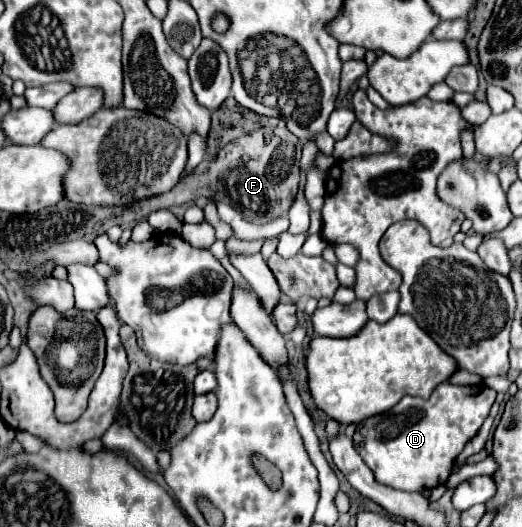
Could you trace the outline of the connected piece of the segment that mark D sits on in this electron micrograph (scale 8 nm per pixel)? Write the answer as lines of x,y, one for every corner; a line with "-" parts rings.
448,381
440,383
428,399
406,395
392,407
392,443
390,411
374,415
360,423
354,433
354,447
364,463
374,471
376,481
400,491
432,489
448,481
458,453
468,439
476,435
496,399
496,391
486,385
462,387

